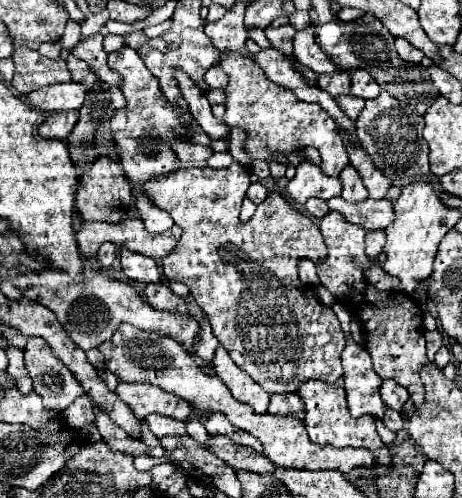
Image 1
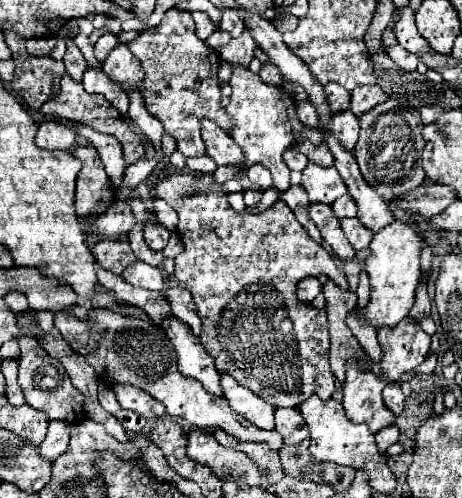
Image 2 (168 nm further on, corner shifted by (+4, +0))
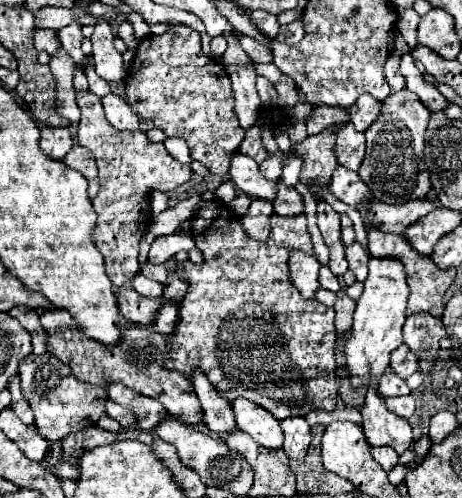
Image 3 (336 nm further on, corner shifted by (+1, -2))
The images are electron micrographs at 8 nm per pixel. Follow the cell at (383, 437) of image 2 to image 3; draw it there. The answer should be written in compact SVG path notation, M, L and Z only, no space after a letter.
M372 447L372 457L380 463L384 471L390 471L398 463L398 455L390 447Z

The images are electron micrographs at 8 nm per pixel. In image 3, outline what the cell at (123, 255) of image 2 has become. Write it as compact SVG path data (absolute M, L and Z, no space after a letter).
M88 91L78 93L76 101L82 111L80 119L80 145L90 149L100 175L100 193L92 199L94 211L98 213L98 227L94 229L94 241L98 251L104 255L106 275L120 287L138 273L138 243L148 225L152 223L150 193L174 191L192 181L192 167L182 165L168 155L164 143L152 143L144 131L126 133L108 125L100 99Z

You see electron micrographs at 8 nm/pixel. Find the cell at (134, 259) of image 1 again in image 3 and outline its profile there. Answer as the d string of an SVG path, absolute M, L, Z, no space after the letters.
M136 275L134 279L134 289L140 293L140 295L144 295L144 297L162 297L162 285L158 283L158 281L152 281L152 279L148 279L148 277L144 277L144 275Z

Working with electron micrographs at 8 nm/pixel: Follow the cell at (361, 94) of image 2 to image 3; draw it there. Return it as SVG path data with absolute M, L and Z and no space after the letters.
M364 93L362 97L358 97L358 101L348 109L350 121L356 127L356 131L366 131L374 123L374 119L380 113L380 105L382 103L372 101L372 97L368 93Z

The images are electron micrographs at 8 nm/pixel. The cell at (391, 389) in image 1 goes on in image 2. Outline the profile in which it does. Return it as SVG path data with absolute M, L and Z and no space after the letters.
M387 385L387 387L383 389L383 401L385 401L385 405L387 405L395 415L399 415L399 413L403 411L405 395L403 395L403 391L401 391L399 385Z

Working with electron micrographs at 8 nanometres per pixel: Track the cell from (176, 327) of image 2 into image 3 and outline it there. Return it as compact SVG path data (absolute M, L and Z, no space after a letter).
M196 369L194 371L194 391L200 399L202 411L204 411L204 419L202 423L216 435L228 433L236 429L236 421L234 421L234 413L232 407L226 399L222 399L222 395L214 393L214 387L210 385L210 381L206 379L206 375Z

